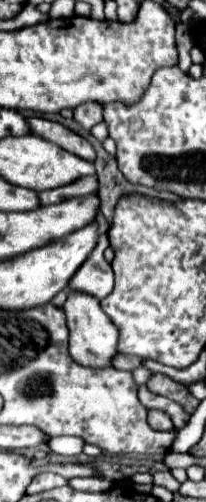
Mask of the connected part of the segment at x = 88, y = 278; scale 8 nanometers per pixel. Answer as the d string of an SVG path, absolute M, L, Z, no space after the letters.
M100 235L96 247L92 249L84 265L80 265L80 269L74 273L70 281L70 289L90 293L98 299L104 299L106 295L110 295L114 287L114 273L112 273L112 265L104 259L106 247L108 247L108 237Z

